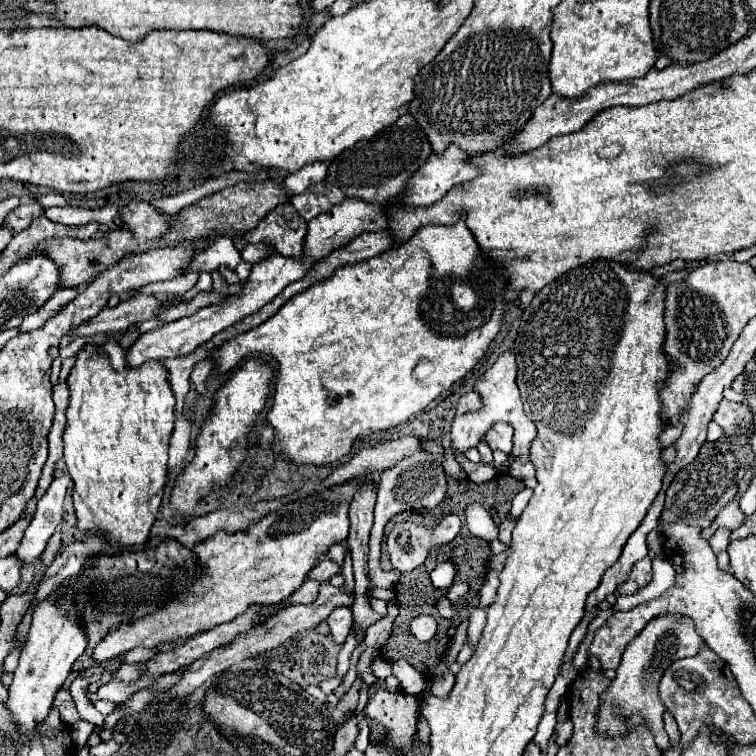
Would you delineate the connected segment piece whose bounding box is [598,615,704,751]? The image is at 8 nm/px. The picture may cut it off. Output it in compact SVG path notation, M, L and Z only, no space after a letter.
M660 615L646 623L646 627L628 643L626 651L622 653L620 667L616 669L616 679L612 681L610 689L602 695L602 709L598 719L600 733L624 735L628 727L646 721L648 729L656 739L656 745L662 751L666 751L670 743L662 723L662 715L666 709L662 699L658 697L658 681L670 663L682 657L694 657L700 651L700 647L704 647L704 639L696 633L696 627L688 617Z

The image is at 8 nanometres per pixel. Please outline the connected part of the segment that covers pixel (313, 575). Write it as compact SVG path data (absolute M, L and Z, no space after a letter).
M322 559L312 571L310 571L310 579L316 579L316 581L320 581L320 583L328 583L330 581L330 577L334 577L334 575L338 575L340 573L340 565L338 563L334 563L332 559Z

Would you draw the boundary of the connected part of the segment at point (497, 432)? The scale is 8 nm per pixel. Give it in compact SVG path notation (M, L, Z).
M496 423L486 435L484 435L484 441L496 451L504 451L504 453L510 453L512 451L512 435L514 435L514 427L508 425L508 423Z

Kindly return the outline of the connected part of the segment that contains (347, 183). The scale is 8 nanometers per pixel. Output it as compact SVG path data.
M412 113L402 115L390 127L368 139L366 143L356 143L350 151L344 151L328 165L328 175L324 179L326 185L340 187L344 195L356 195L358 199L386 199L406 183L406 175L414 171L414 167L422 165L432 153L430 141L424 129L418 125Z

